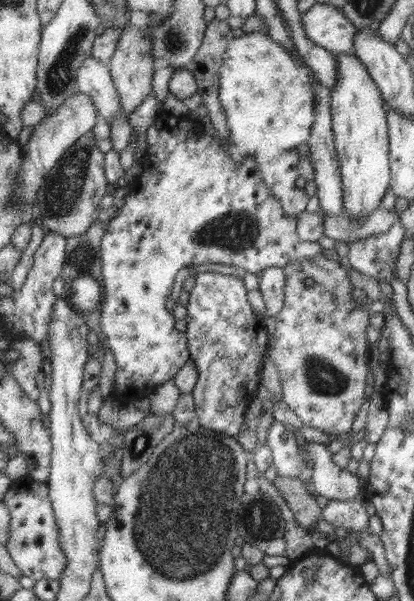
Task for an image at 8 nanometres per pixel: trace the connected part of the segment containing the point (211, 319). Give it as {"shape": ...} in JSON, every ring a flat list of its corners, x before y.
{"shape":[[198,273,196,283,189,292,188,304,185,306,189,361,198,370,198,379,191,391,196,418,202,427,233,438,241,432,250,400,257,397,258,385,261,384,261,369,266,361,264,355,271,344,267,328,263,325,262,318,252,310,246,292,242,277,222,273]]}

